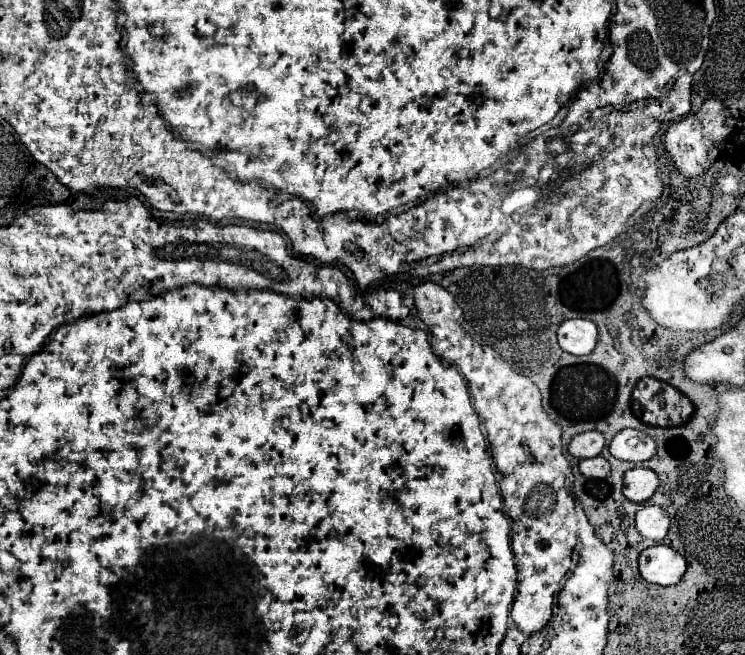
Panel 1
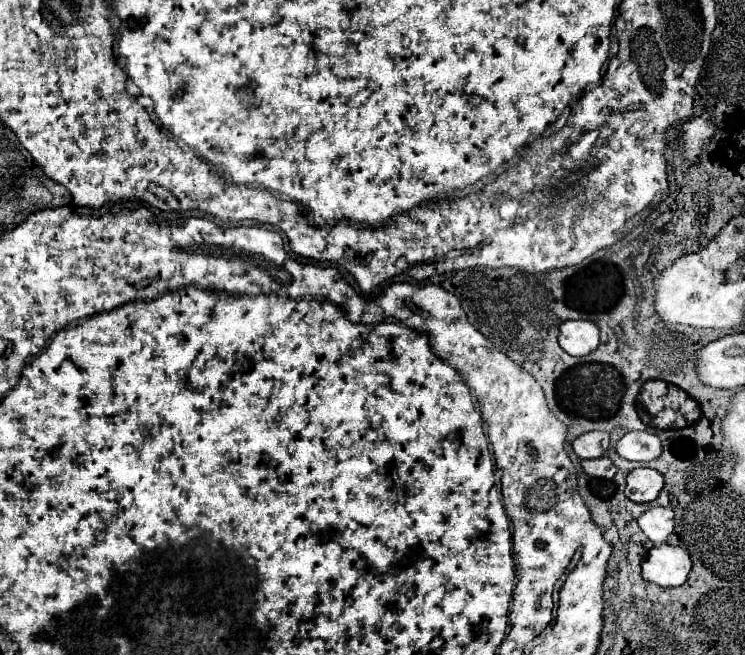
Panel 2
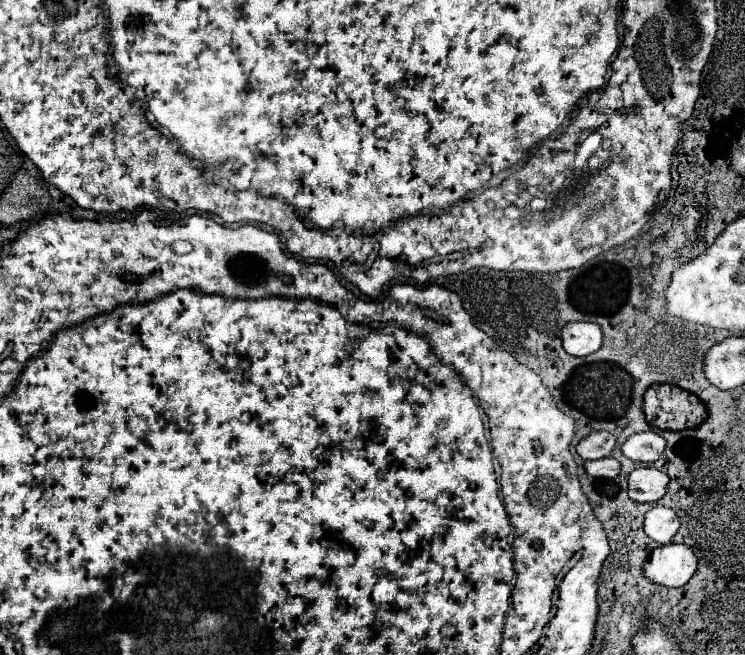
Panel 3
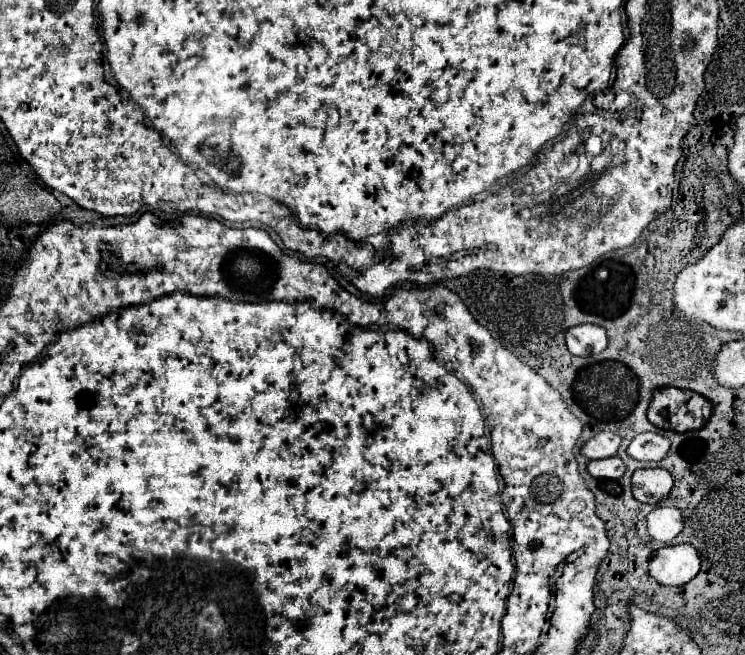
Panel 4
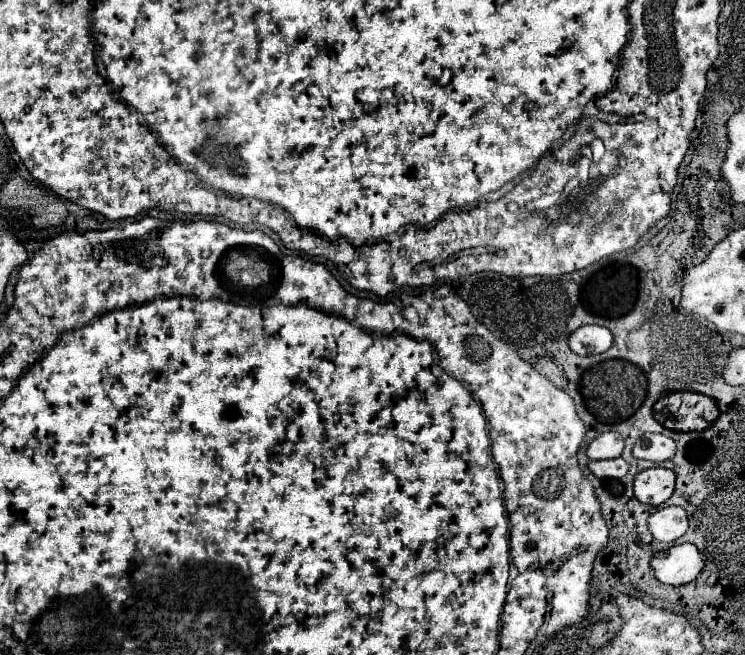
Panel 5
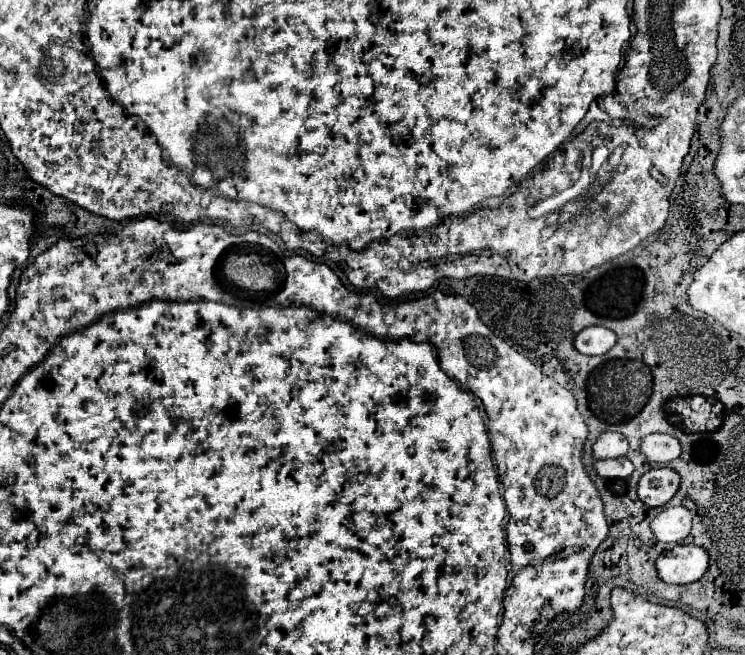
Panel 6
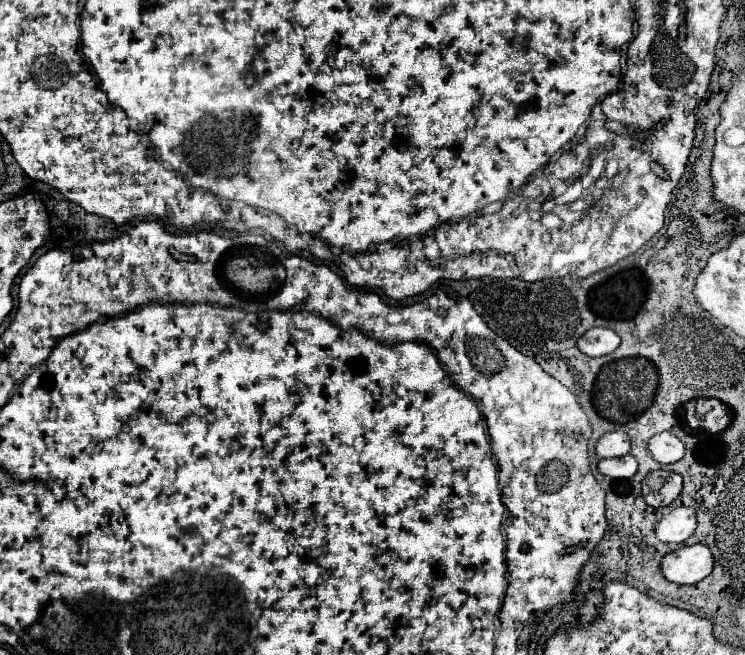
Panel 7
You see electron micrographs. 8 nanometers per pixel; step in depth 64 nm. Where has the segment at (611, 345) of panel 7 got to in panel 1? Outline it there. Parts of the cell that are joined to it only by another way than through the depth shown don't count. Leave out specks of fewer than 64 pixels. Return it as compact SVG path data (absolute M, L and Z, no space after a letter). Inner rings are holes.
M582 318L564 320L558 328L558 342L560 342L562 350L566 350L574 356L590 354L598 342L596 324L582 320Z

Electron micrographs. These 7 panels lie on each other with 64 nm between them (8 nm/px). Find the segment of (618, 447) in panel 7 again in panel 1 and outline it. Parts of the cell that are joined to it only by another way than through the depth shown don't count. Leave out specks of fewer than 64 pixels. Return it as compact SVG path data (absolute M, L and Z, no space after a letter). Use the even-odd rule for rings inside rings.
M582 432L576 434L568 446L568 452L576 458L594 458L600 456L600 452L604 450L604 436L600 436L600 432Z

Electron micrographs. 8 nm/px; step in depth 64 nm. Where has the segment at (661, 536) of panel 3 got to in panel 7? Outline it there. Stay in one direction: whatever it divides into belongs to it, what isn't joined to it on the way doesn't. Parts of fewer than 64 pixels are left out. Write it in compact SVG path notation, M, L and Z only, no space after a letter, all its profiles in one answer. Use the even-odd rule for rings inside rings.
M678 506L656 524L656 536L666 544L684 544L694 534L696 522L692 508Z

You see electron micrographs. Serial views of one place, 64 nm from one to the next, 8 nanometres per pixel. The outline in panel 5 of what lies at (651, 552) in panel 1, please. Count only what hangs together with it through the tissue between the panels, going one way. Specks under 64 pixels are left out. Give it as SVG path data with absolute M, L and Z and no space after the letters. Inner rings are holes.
M678 544L658 552L650 560L654 576L670 586L682 586L700 576L704 570L704 556L694 544Z

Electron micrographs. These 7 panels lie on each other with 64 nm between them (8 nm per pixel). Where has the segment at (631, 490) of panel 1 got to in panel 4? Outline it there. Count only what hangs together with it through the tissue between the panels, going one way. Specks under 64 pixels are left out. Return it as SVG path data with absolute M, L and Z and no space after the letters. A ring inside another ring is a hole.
M644 468L636 470L632 476L632 492L636 500L644 504L660 504L668 498L674 486L674 478L664 468Z

